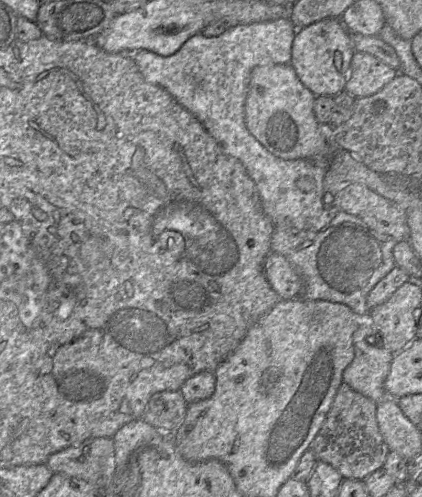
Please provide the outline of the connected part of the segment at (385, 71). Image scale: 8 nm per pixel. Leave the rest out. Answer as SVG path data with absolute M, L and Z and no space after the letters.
M355 51L345 91L356 99L373 95L392 81L398 73L379 58Z

